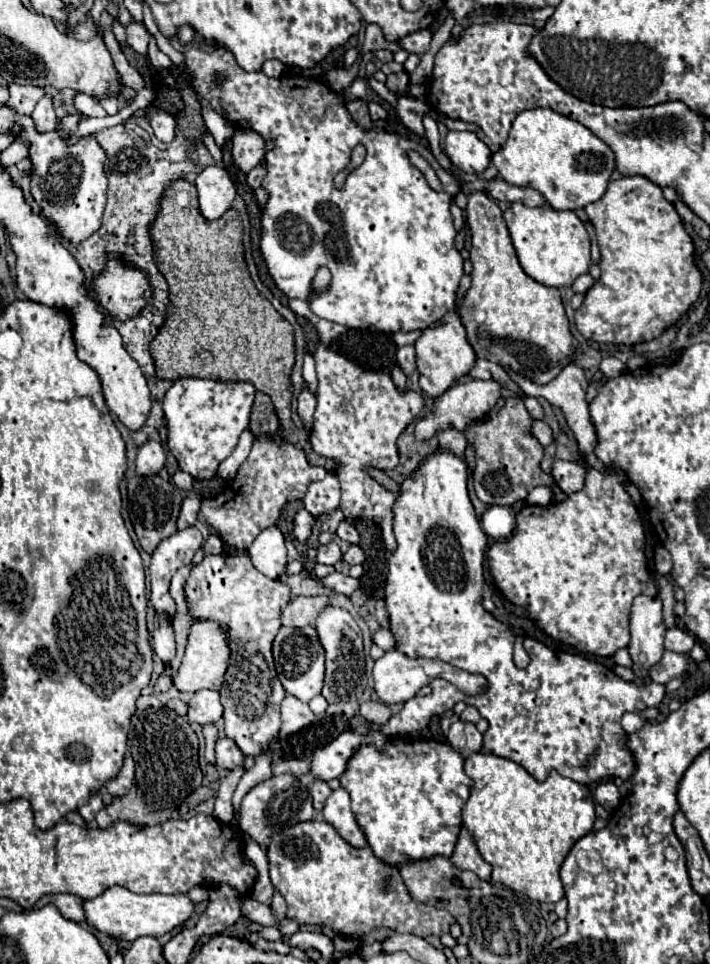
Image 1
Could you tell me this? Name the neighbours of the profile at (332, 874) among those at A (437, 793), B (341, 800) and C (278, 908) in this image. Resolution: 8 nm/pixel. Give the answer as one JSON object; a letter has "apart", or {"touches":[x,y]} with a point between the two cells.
{"A":{"touches":[380,858]},"B":{"touches":[340,834]},"C":{"touches":[284,900]}}

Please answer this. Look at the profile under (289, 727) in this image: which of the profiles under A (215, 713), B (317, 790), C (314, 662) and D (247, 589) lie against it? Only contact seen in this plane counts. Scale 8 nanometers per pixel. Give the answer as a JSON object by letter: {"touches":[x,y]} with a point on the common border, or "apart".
{"A":"apart","B":"apart","C":{"touches":[296,697]},"D":{"touches":[280,725]}}

